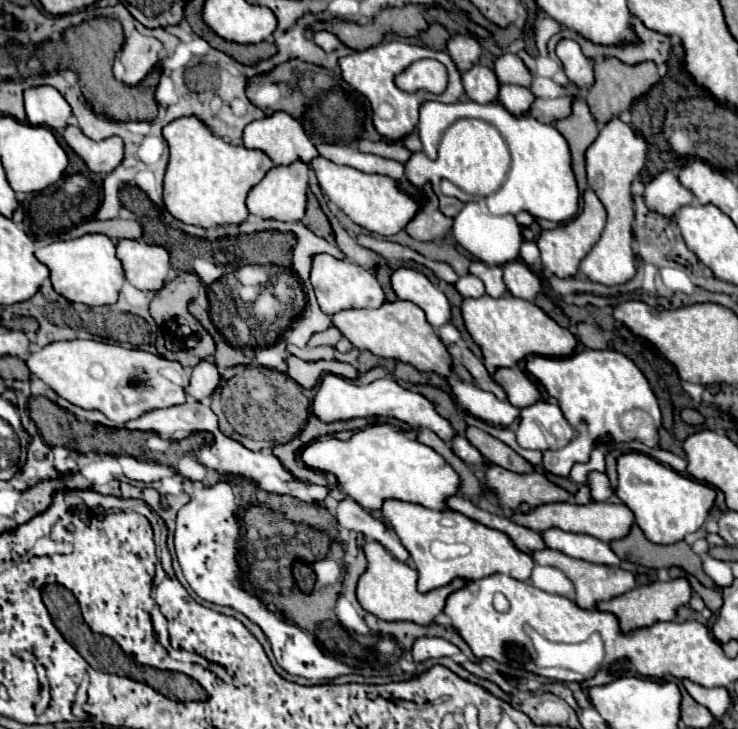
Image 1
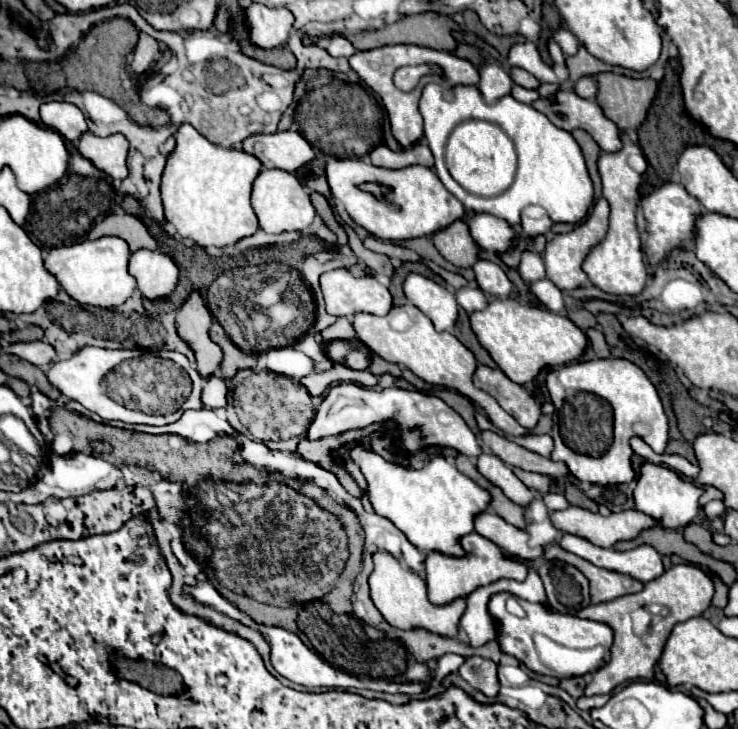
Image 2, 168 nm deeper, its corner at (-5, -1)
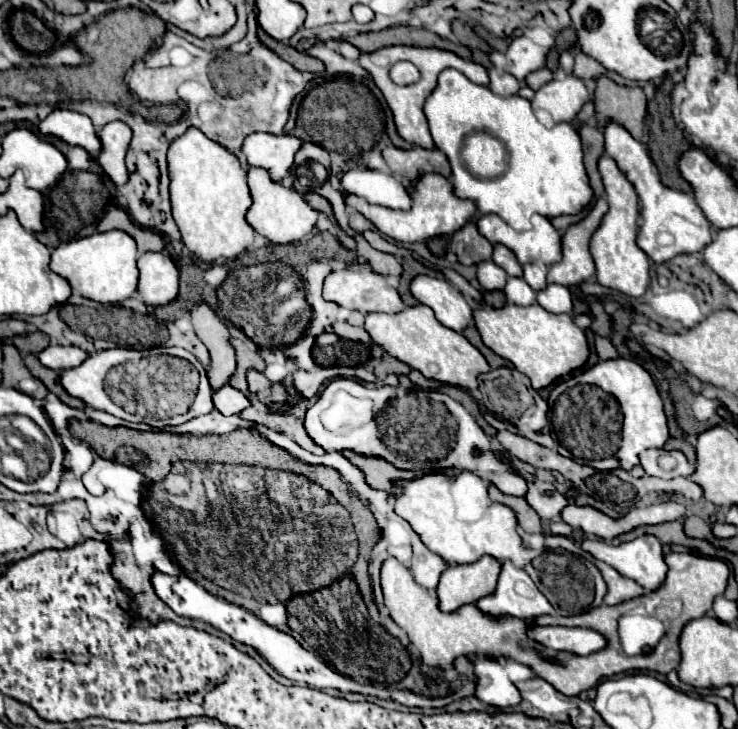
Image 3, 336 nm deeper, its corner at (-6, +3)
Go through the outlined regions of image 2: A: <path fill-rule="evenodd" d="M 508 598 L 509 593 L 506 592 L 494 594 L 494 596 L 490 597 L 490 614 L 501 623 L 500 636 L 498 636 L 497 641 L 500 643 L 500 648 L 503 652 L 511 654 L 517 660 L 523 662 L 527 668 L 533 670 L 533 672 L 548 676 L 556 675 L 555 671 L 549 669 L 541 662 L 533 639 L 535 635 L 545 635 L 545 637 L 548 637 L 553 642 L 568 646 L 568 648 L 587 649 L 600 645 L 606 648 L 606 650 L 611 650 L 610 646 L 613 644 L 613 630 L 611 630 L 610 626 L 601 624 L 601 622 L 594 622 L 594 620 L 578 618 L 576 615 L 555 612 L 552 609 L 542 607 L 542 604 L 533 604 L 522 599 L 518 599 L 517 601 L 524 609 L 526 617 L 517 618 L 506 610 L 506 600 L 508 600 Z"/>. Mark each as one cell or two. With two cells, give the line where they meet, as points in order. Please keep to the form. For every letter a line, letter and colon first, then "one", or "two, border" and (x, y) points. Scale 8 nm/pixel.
A: one

